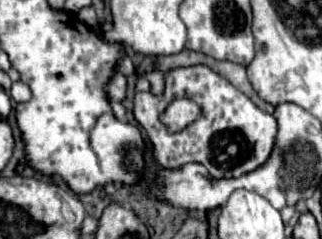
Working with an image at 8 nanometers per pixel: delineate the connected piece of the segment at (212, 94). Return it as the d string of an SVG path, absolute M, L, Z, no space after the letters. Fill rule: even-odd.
M206 66L172 68L164 72L164 92L160 96L154 96L152 92L136 94L134 118L146 130L150 142L154 144L154 158L160 166L174 170L190 162L200 162L212 176L222 178L236 178L262 166L270 156L270 148L274 146L274 138L278 132L276 118L272 114L260 110L226 78L218 76ZM186 96L200 106L202 114L184 130L170 134L160 116L176 98Z

